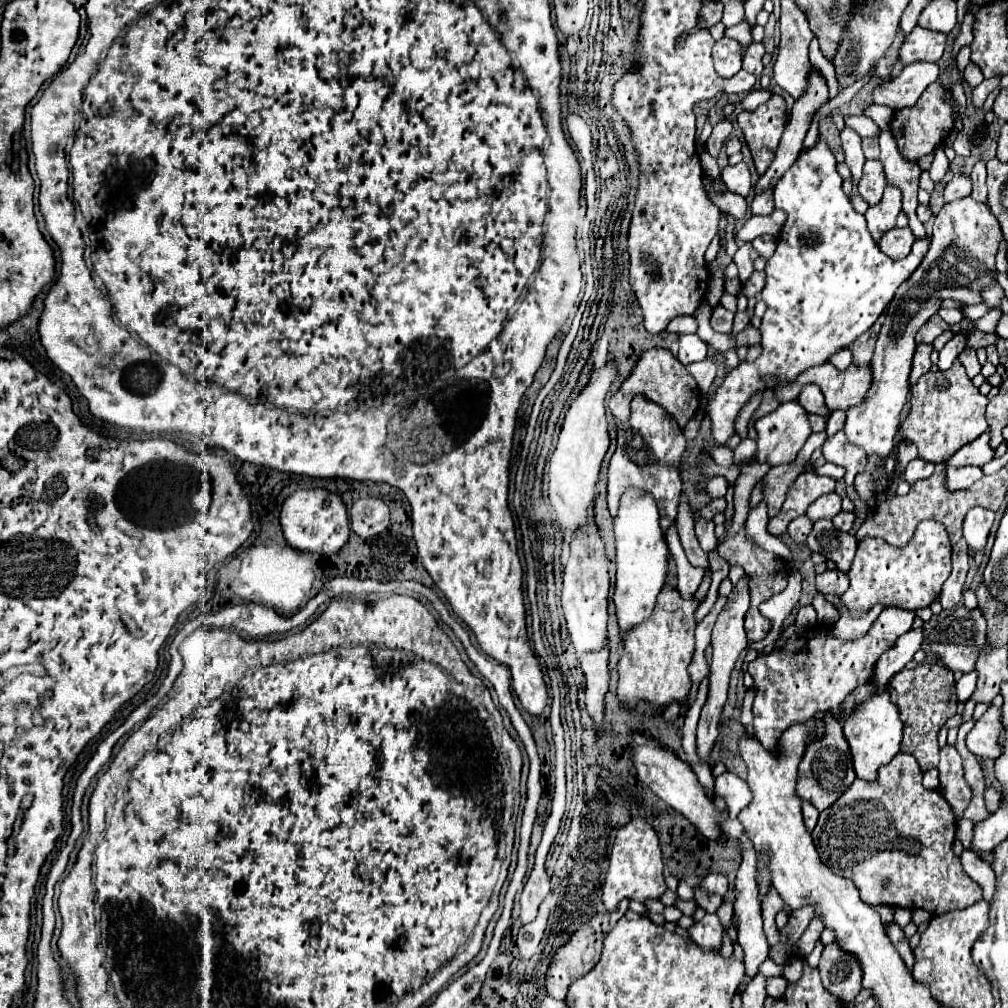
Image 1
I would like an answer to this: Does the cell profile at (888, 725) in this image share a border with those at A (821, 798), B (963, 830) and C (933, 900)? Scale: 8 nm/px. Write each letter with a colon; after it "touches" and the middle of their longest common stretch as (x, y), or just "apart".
A: touches (849, 748)
B: apart
C: touches (878, 769)

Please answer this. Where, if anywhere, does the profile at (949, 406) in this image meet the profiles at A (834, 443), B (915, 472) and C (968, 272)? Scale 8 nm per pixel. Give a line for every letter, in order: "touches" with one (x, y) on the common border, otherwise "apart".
A: apart
B: touches (929, 461)
C: touches (904, 411)

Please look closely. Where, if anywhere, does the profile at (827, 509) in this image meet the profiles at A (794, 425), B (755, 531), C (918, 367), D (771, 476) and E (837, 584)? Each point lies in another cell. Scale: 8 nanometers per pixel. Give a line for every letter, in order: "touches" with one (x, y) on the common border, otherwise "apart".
A: apart
B: apart
C: apart
D: apart
E: apart

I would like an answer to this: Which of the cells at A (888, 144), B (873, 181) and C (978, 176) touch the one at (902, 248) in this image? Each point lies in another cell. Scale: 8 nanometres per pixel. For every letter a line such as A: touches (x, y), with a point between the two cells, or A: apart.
A: touches (912, 232)
B: apart
C: apart

